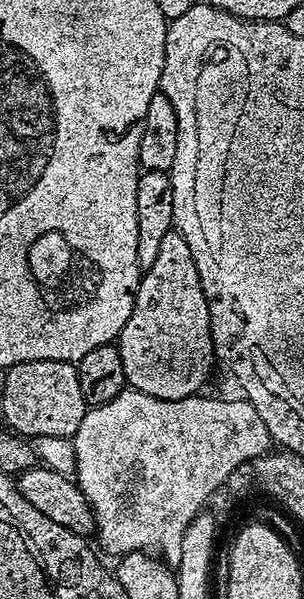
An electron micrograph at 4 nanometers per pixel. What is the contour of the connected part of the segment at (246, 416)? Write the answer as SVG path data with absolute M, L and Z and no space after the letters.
M126 389L122 393L118 393L118 397L114 397L114 401L106 401L106 405L89 407L82 417L82 425L78 425L75 435L71 436L74 445L74 457L76 458L74 478L76 484L82 489L86 501L90 501L92 506L92 512L96 518L94 539L98 547L98 542L100 542L101 548L99 547L99 550L105 556L108 554L123 557L135 551L146 551L155 553L169 565L175 565L182 557L182 537L186 537L186 529L190 525L190 521L194 521L194 517L201 514L203 507L200 506L219 487L223 488L227 484L230 473L234 473L234 469L238 469L238 465L242 465L259 455L266 455L273 450L274 440L272 434L266 429L266 421L262 421L262 417L258 417L258 409L254 409L254 405L249 403L247 399L243 397L237 397L237 399L203 399L204 397L203 394L197 393L185 399L159 399L158 397L150 397L141 391Z

